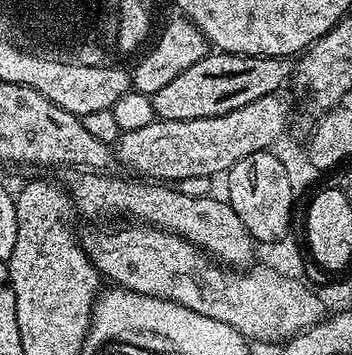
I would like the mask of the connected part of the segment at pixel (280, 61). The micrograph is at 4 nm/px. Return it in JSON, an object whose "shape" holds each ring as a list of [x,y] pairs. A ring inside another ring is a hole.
{"shape":[[[206,54],[198,62],[194,62],[194,66],[190,66],[190,70],[182,70],[182,74],[178,74],[174,78],[174,82],[170,82],[166,86],[162,86],[157,92],[151,93],[153,110],[159,119],[206,120],[222,114],[230,114],[230,110],[238,110],[258,98],[277,93],[280,90],[278,88],[283,84],[288,74],[290,76],[294,70],[293,61],[288,58],[237,56],[235,54],[215,55]]]}

